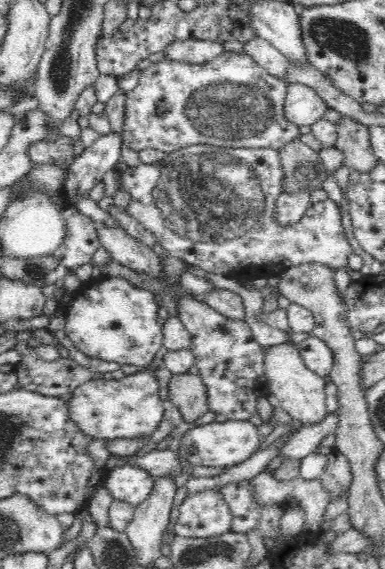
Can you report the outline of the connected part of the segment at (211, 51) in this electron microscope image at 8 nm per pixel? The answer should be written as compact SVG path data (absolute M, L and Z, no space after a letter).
M174 40L164 50L166 58L189 64L205 64L224 52L221 42L211 40Z

